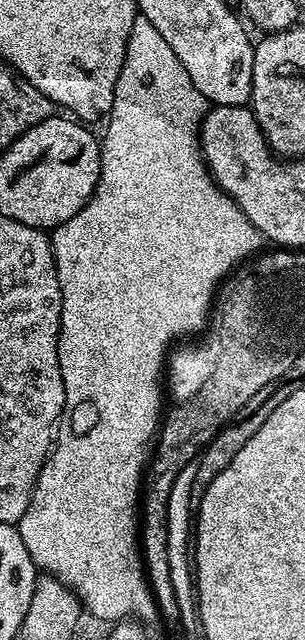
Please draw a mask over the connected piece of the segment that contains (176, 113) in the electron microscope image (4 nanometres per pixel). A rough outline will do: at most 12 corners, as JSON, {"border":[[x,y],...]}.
{"border":[[136,16],[97,188],[49,234],[65,404],[17,529],[106,624],[167,345],[265,242]]}

